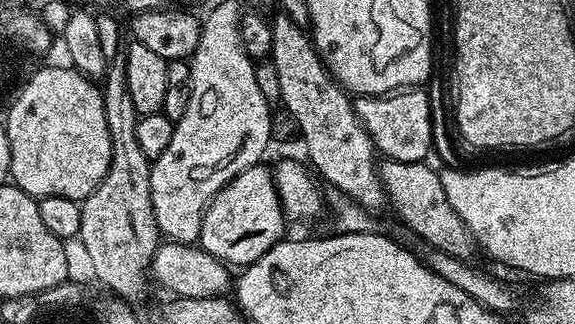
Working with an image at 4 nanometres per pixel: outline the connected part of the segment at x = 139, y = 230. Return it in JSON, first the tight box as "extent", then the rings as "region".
{"extent":[78,49,161,301],"region":[[[123,49],[108,58],[107,70],[103,76],[102,84],[104,83],[104,85],[101,85],[101,92],[106,126],[109,127],[110,165],[102,183],[81,203],[81,231],[78,237],[83,241],[88,254],[92,257],[96,280],[121,296],[118,298],[130,301],[129,299],[139,298],[146,291],[147,281],[149,285],[150,263],[152,255],[160,244],[161,234],[152,209],[151,161],[137,142],[136,123],[139,114],[133,105],[133,99],[130,98],[128,80],[125,79],[127,58],[127,52]]]}

